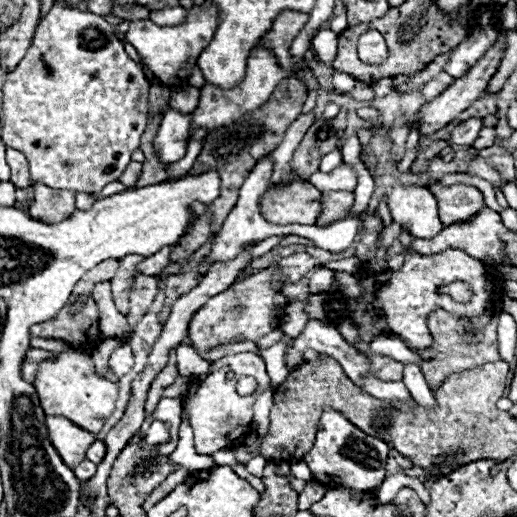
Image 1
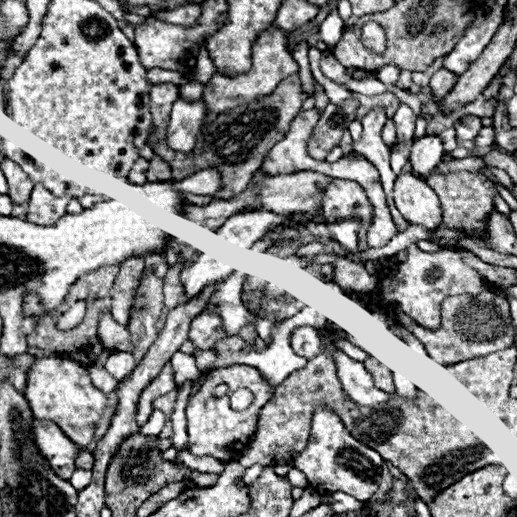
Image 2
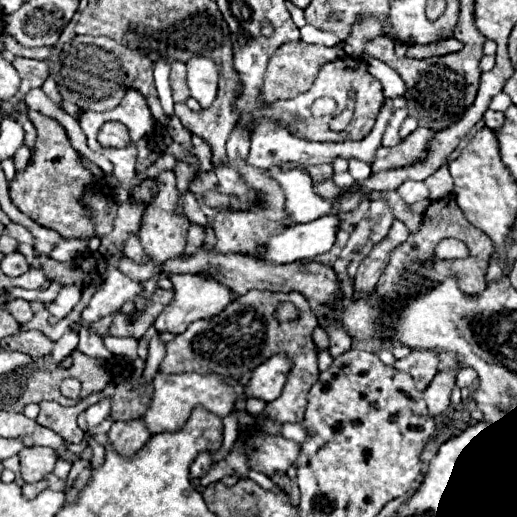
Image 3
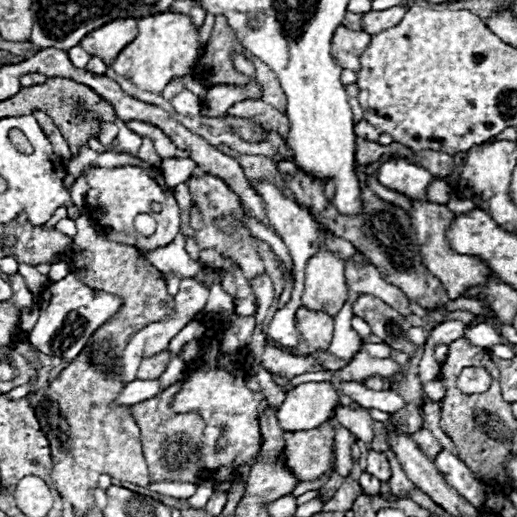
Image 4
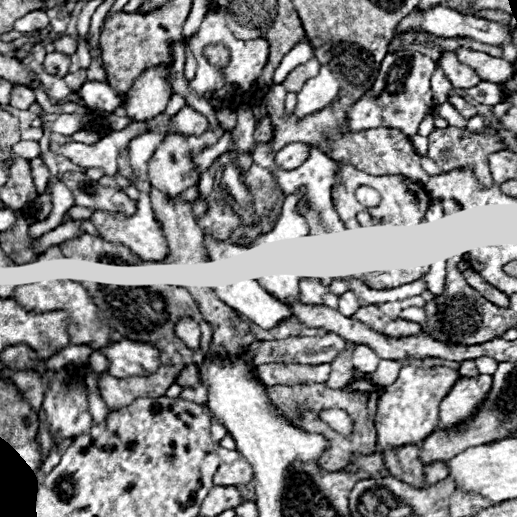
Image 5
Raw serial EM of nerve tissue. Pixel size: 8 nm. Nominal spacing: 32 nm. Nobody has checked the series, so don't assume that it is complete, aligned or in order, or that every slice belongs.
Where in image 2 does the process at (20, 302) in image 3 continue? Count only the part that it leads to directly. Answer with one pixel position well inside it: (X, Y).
(442, 84)

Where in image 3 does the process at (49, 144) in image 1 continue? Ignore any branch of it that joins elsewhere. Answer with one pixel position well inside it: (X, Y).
(369, 424)

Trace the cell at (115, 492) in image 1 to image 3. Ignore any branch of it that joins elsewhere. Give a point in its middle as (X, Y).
(438, 89)

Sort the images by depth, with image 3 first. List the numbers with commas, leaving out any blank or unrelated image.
3, 5, 2, 4, 1

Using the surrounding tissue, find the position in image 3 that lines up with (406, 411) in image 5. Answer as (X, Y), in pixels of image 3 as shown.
(485, 194)

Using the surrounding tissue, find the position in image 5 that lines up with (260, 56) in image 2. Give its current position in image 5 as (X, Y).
(50, 302)

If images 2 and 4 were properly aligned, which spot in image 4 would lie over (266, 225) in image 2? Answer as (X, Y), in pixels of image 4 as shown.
(295, 250)

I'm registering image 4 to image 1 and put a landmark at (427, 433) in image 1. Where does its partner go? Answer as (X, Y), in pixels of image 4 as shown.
(82, 399)

